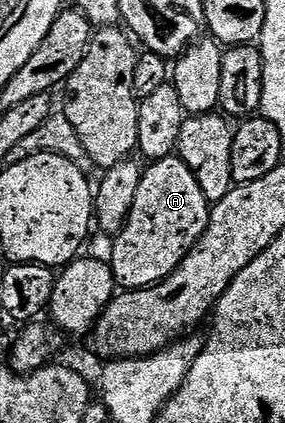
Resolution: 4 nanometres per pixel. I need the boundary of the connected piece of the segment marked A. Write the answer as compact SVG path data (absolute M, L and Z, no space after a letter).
M179 156L162 158L153 161L144 169L142 179L138 183L138 195L134 195L134 207L126 219L120 233L115 234L112 245L110 264L112 274L116 277L117 286L121 290L150 289L165 281L182 263L184 256L192 250L194 243L206 231L210 202L206 195L202 195L202 187L198 187L198 179L186 167L186 163Z

